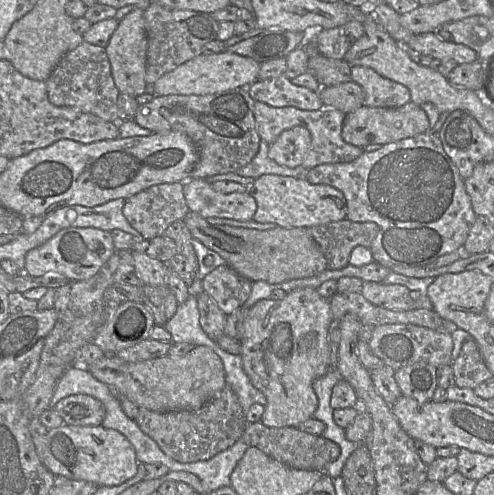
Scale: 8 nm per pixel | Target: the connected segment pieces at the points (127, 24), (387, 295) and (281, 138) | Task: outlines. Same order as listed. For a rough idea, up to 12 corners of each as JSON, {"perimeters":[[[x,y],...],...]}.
{"perimeters":[[[144,9],[118,23],[105,47],[114,83],[146,92]],[[364,282],[361,294],[393,311],[416,309],[404,285]],[[303,126],[283,131],[268,156],[282,166],[302,165],[311,145]]]}

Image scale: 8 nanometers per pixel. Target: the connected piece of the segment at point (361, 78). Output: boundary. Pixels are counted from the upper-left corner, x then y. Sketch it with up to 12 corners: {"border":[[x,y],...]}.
{"border":[[366,66],[351,67],[364,105],[394,108],[410,90]]}

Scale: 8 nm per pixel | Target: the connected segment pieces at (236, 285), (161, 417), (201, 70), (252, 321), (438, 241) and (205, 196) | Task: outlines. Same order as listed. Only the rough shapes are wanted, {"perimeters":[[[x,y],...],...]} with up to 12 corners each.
{"perimeters":[[[228,264],[197,284],[228,316],[252,282]],[[228,385],[198,410],[139,407],[136,423],[166,455],[208,460],[248,425]],[[201,54],[164,74],[156,96],[215,94],[258,81],[260,65]],[[310,287],[249,309],[239,340],[262,424],[314,417],[330,301]],[[438,133],[318,165],[375,262],[424,268],[477,217]],[[201,178],[187,180],[189,210],[203,218],[250,221],[250,193],[220,193]]]}

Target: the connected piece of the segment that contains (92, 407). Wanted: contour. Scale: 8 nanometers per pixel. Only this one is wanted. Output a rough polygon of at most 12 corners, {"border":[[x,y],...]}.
{"border":[[86,394],[54,407],[67,425],[99,426],[104,405]]}

